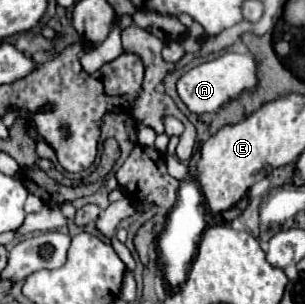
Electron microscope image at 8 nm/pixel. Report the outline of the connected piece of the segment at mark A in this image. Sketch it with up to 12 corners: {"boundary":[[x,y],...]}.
{"boundary":[[225,52],[187,70],[177,94],[217,112],[257,84],[253,56]]}

